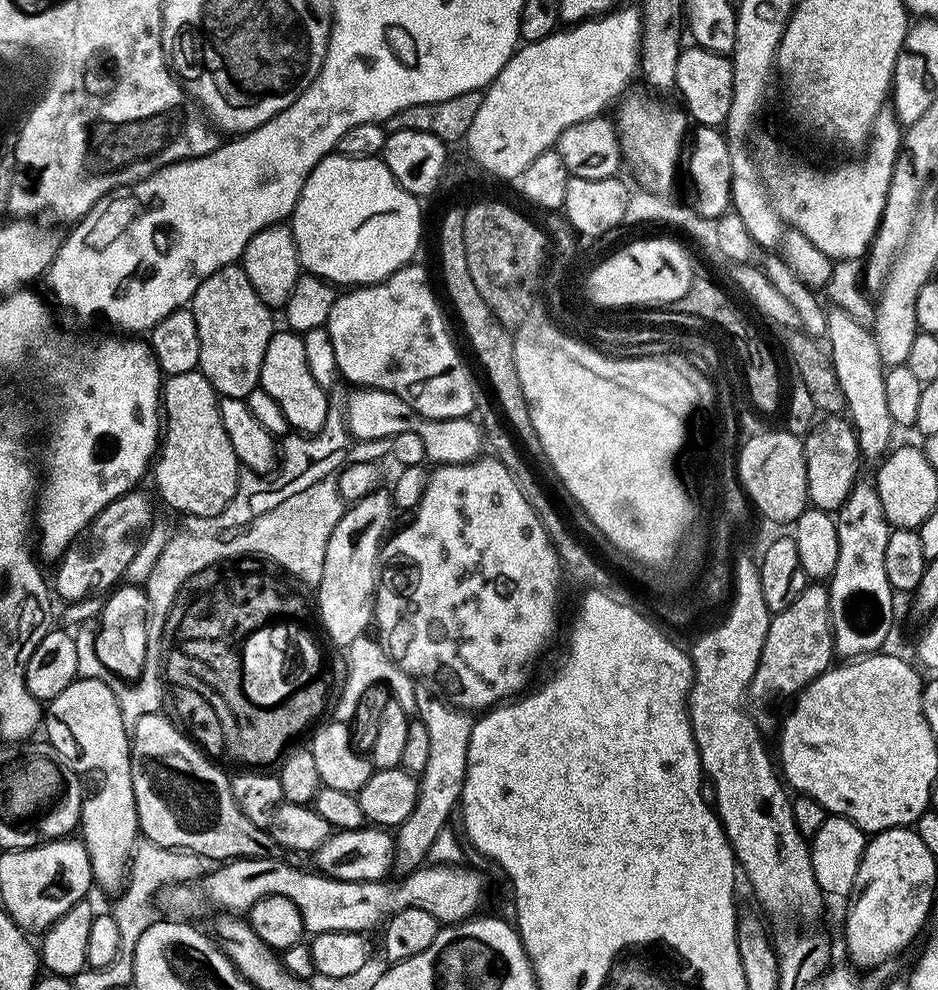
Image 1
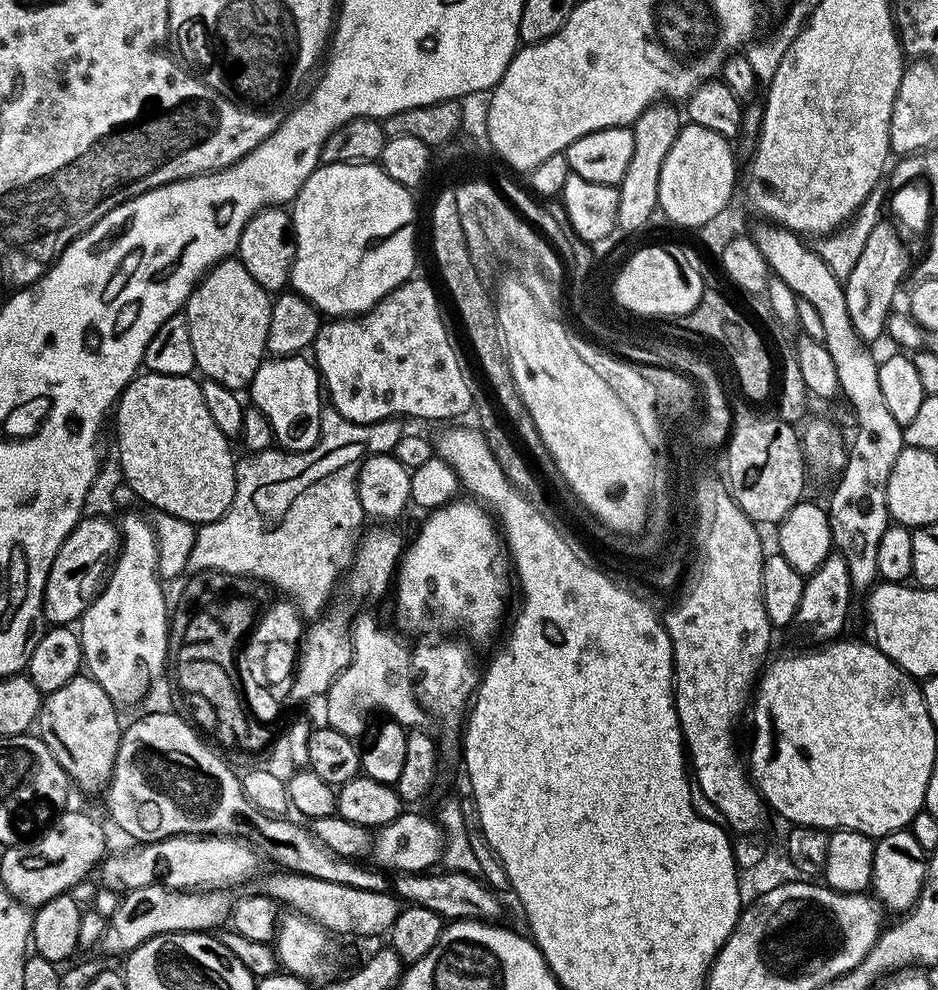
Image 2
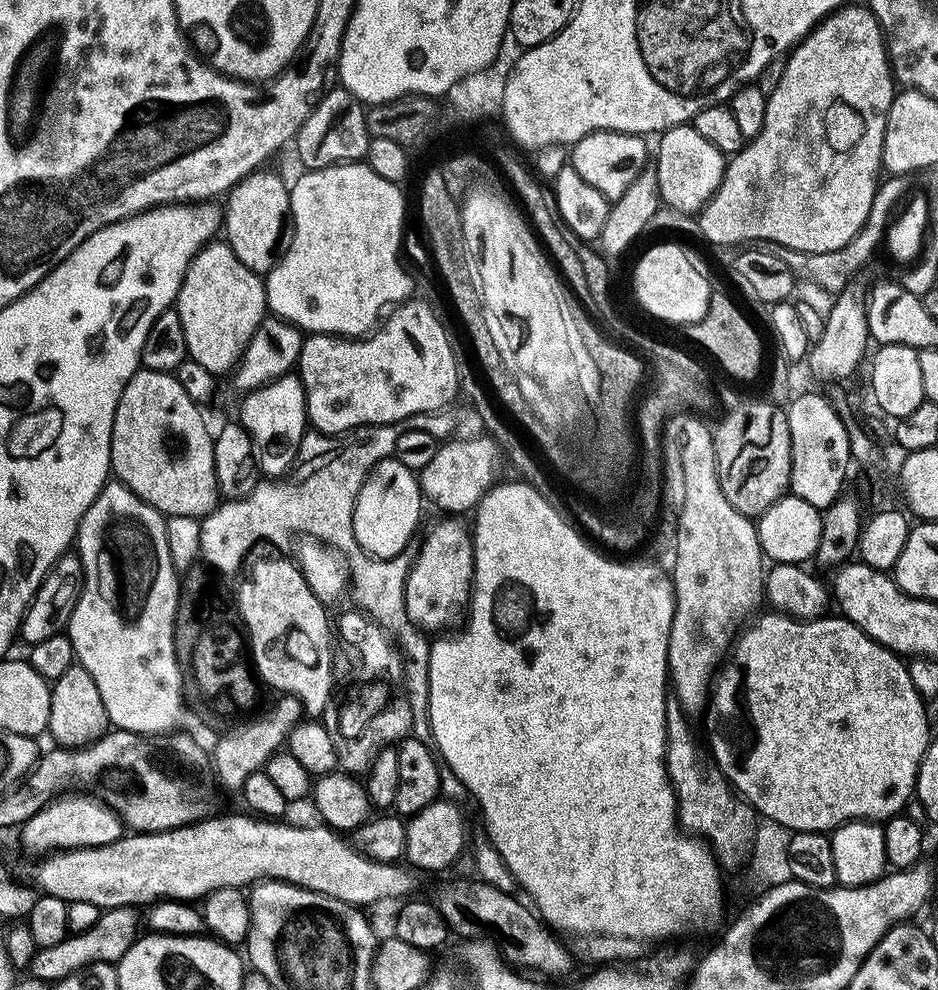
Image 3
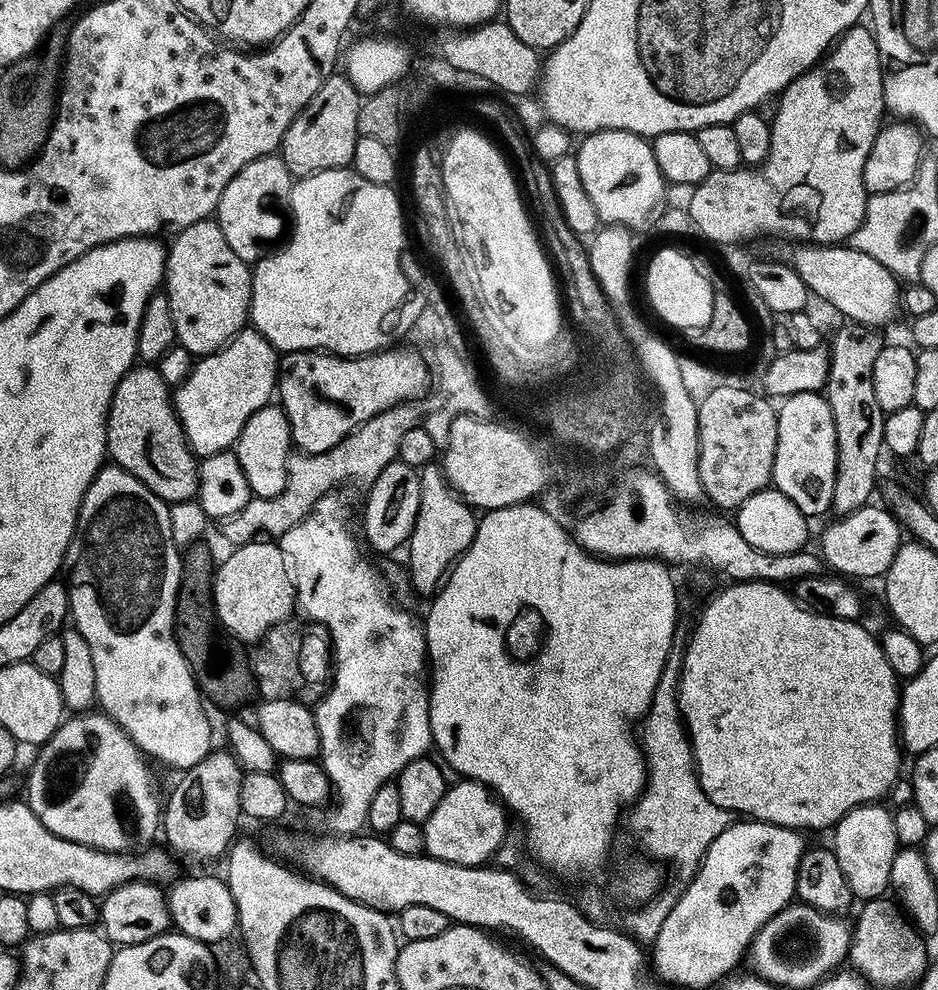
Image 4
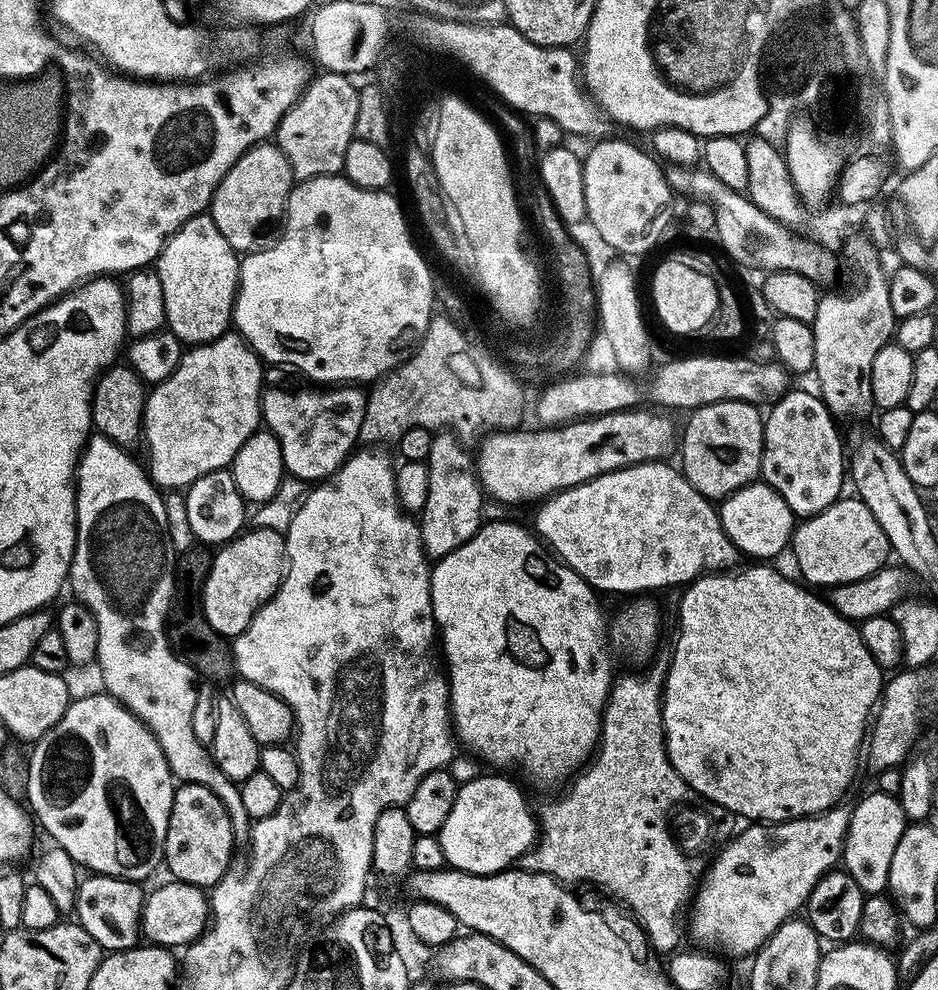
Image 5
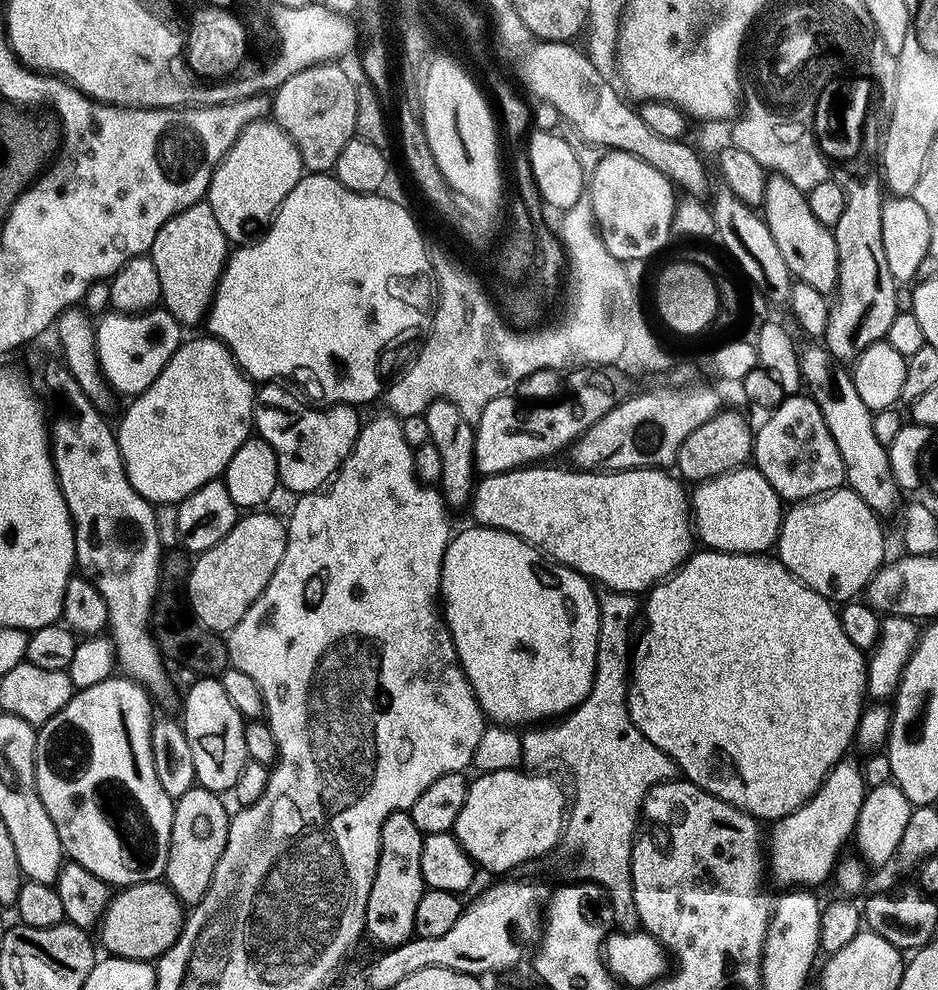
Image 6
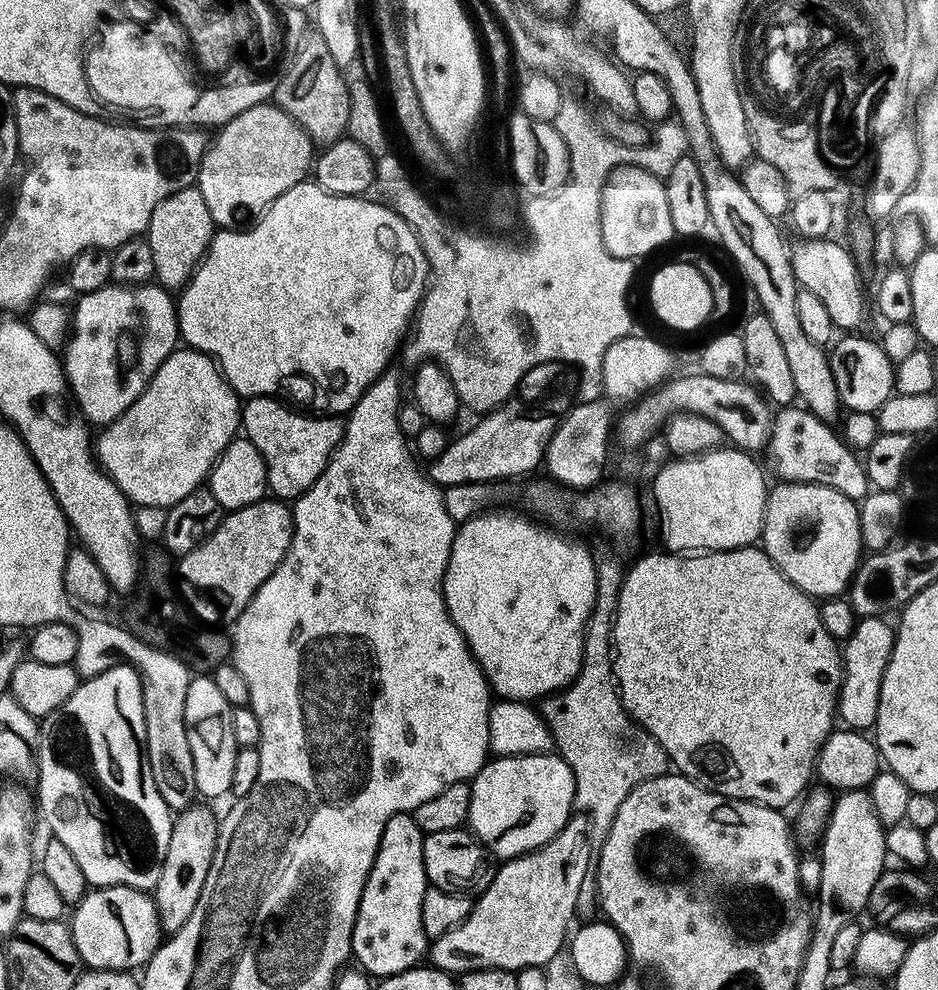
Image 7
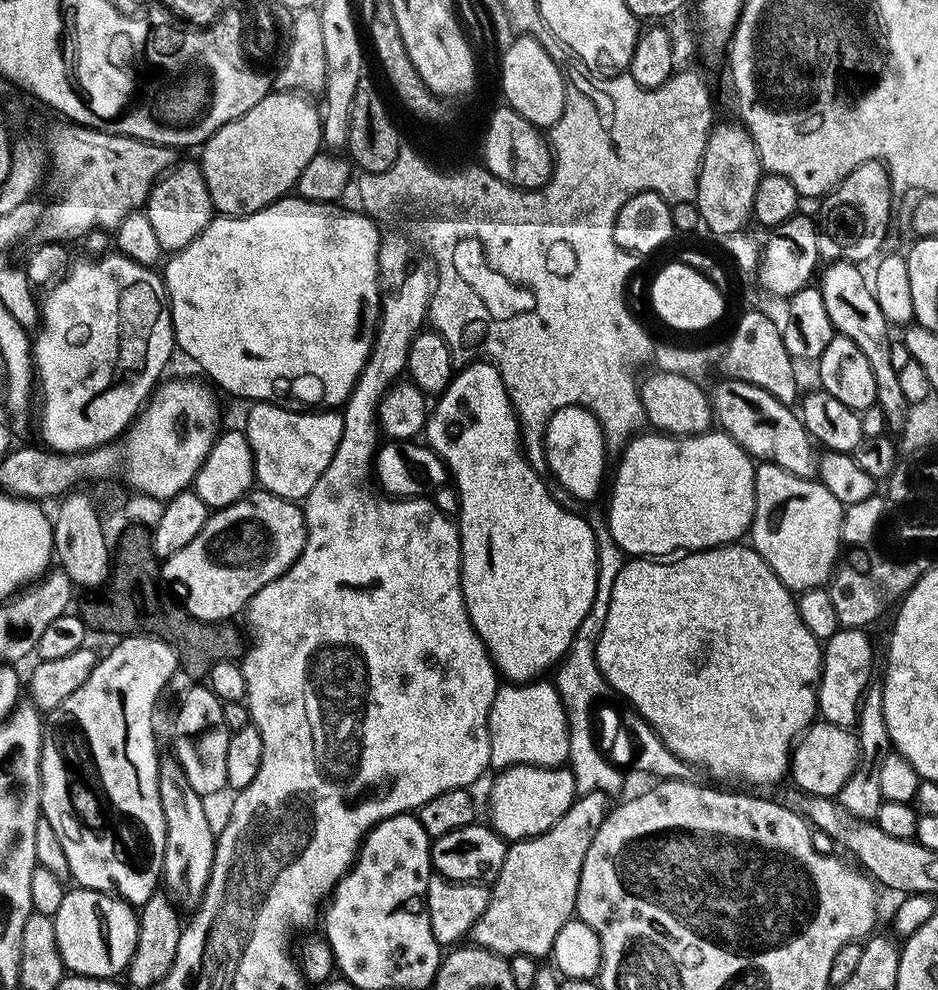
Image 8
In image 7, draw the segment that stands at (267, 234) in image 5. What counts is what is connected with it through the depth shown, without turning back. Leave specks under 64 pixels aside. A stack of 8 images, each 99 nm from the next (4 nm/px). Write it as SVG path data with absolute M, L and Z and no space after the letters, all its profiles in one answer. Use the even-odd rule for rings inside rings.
M272 102L263 103L238 114L228 124L223 125L211 137L208 149L200 163L200 172L196 175L196 184L202 198L206 198L206 210L210 210L213 225L220 230L243 230L256 223L266 209L286 190L301 183L309 175L314 164L314 143L284 112Z

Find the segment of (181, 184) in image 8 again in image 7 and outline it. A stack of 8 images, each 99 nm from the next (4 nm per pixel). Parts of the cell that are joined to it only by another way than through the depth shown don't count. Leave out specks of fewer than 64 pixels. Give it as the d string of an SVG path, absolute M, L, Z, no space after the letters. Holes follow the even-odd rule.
M199 187L183 188L158 202L150 218L146 239L150 250L154 250L155 279L160 287L183 289L208 252L213 235L210 210L206 210L206 198L202 198Z

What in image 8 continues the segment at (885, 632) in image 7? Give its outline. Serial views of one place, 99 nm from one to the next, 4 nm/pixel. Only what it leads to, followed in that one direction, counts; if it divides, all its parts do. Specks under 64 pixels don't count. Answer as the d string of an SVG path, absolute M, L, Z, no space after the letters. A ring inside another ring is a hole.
M840 628L829 640L823 641L824 668L820 671L820 687L816 694L818 712L834 726L855 729L860 704L872 677L872 640L862 628Z

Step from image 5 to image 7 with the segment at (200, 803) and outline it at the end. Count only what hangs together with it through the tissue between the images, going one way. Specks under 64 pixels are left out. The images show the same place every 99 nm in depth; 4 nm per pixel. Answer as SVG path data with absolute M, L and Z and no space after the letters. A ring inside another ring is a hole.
M199 804L185 809L173 819L170 850L162 866L162 878L158 878L154 889L161 933L171 934L182 930L190 914L194 914L194 906L198 906L198 898L202 898L202 886L214 858L219 833L220 820Z

